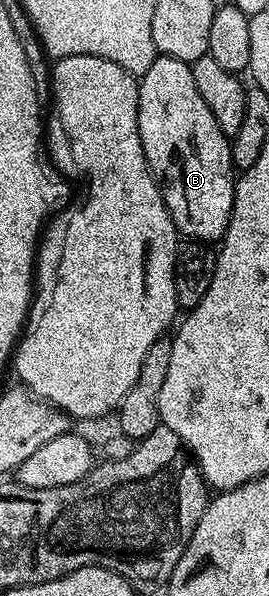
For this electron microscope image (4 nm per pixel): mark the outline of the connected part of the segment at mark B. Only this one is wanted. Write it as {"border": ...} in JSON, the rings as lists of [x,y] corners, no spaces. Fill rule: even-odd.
{"border":[[[156,56],[153,67],[149,67],[149,71],[138,78],[138,83],[141,147],[145,151],[151,174],[159,182],[159,189],[163,192],[175,228],[184,238],[195,243],[222,242],[235,202],[237,170],[231,161],[231,142],[221,127],[217,127],[217,119],[213,119],[213,111],[209,111],[205,99],[201,99],[197,83],[193,83],[190,64],[181,59]]]}

